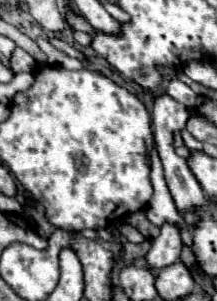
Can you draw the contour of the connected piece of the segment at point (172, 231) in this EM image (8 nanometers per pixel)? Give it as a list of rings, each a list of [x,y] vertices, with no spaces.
[[[163,224],[161,234],[153,240],[153,246],[149,254],[145,256],[147,266],[151,268],[163,268],[169,264],[175,264],[181,256],[181,230],[177,224]]]

